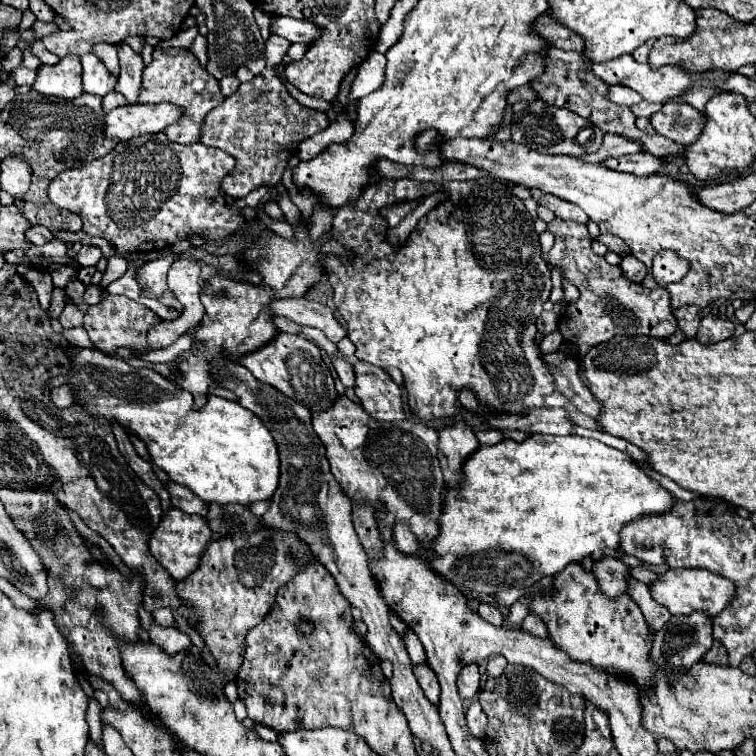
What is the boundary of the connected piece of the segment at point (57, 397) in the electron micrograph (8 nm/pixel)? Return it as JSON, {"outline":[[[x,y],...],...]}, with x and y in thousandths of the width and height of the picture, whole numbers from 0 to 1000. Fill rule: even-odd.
{"outline":[[[85,508],[67,516],[67,526],[71,526],[71,536],[77,540],[87,540],[93,534],[98,534],[98,513],[93,508]]]}

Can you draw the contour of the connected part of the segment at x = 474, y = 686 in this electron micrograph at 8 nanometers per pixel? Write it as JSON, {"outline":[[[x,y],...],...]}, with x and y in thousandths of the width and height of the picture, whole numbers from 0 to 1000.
{"outline":[[[619,878],[616,884],[611,884],[608,894],[606,894],[606,915],[608,923],[627,923],[632,918],[635,910],[635,889],[632,889],[632,878]]]}

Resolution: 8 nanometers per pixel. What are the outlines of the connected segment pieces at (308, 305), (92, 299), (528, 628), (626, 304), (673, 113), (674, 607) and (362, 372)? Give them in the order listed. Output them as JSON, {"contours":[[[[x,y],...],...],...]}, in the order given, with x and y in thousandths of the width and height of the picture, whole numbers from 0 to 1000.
{"contours":[[[[378,394],[378,397],[360,399],[357,407],[368,418],[384,421],[394,429],[423,434],[439,452],[447,452],[458,444],[458,437],[452,434],[452,429],[442,421],[439,410],[429,402],[421,402],[421,399],[413,399],[405,394]]],[[[122,376],[114,378],[114,386],[111,386],[111,397],[114,397],[114,402],[119,402],[119,405],[130,402],[130,397],[138,394],[138,386],[140,386],[138,378],[122,378]]],[[[698,812],[696,815],[696,820],[690,823],[690,833],[693,836],[701,836],[704,841],[712,841],[712,844],[717,844],[717,839],[725,839],[717,817],[709,815],[709,812]]],[[[733,288],[725,296],[725,304],[735,315],[733,328],[725,336],[725,347],[730,352],[741,352],[743,365],[767,384],[767,394],[749,405],[749,413],[741,421],[741,431],[738,431],[738,437],[746,444],[746,452],[762,458],[759,471],[765,479],[775,471],[775,466],[783,458],[802,452],[815,442],[862,444],[881,450],[894,439],[897,429],[889,415],[886,392],[881,381],[870,378],[865,384],[857,384],[847,376],[831,373],[817,352],[807,352],[796,339],[788,339],[783,333],[780,328],[783,312],[778,310],[775,296]]],[[[886,135],[886,138],[878,138],[873,148],[862,151],[860,161],[870,177],[910,193],[910,190],[918,190],[921,183],[929,177],[934,153],[907,138]]],[[[902,751],[902,754],[884,754],[878,759],[870,762],[870,770],[865,770],[860,775],[862,791],[881,802],[889,812],[915,812],[915,810],[931,810],[937,815],[947,815],[952,812],[974,788],[974,775],[968,767],[944,759],[939,754],[929,754],[929,751]]],[[[468,479],[471,508],[468,519],[476,526],[479,540],[500,556],[534,556],[532,524],[526,508],[516,500],[508,487],[500,487],[489,479]]]]}

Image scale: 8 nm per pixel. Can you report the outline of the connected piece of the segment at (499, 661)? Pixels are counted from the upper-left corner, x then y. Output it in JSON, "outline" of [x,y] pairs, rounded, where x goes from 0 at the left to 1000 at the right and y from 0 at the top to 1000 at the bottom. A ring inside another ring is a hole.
{"outline":[[[653,868],[653,870],[648,870],[648,876],[643,881],[643,889],[646,889],[646,894],[661,894],[667,889],[667,884],[669,884],[669,870]]]}

